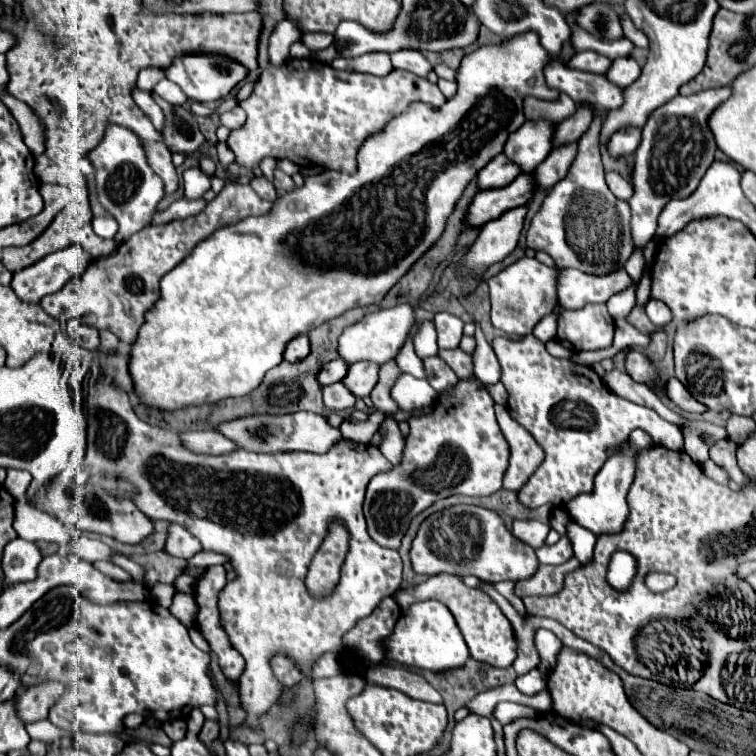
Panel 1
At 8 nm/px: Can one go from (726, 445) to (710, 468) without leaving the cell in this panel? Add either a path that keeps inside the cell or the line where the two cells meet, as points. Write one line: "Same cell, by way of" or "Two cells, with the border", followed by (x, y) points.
Two cells, with the border (709, 458), (712, 461), (714, 461), (716, 465), (723, 467), (729, 473), (729, 479)

